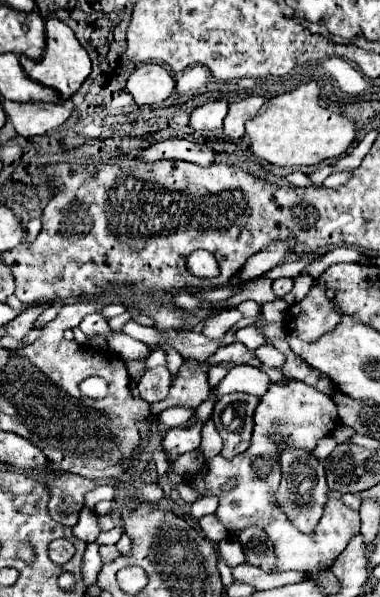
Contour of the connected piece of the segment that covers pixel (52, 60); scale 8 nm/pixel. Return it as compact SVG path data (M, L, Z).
M55 17L47 19L45 29L47 29L47 47L45 47L43 59L35 63L29 57L19 57L19 61L29 79L39 81L39 85L43 85L43 87L55 89L59 93L59 103L65 103L71 99L71 95L77 93L81 83L89 77L91 59L89 59L87 51L81 47L81 43L77 41L77 37L73 35L73 31L59 19L55 19Z

